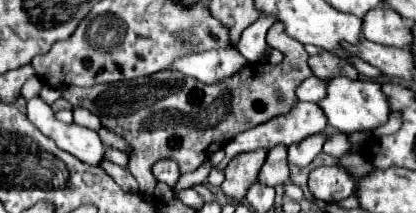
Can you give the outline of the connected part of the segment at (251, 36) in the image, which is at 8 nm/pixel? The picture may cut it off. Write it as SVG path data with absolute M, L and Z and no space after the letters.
M261 16L257 22L253 22L241 36L237 50L249 60L249 62L259 62L259 58L263 56L263 52L267 50L267 42L265 42L265 34L267 30L275 24L275 18L271 16Z

